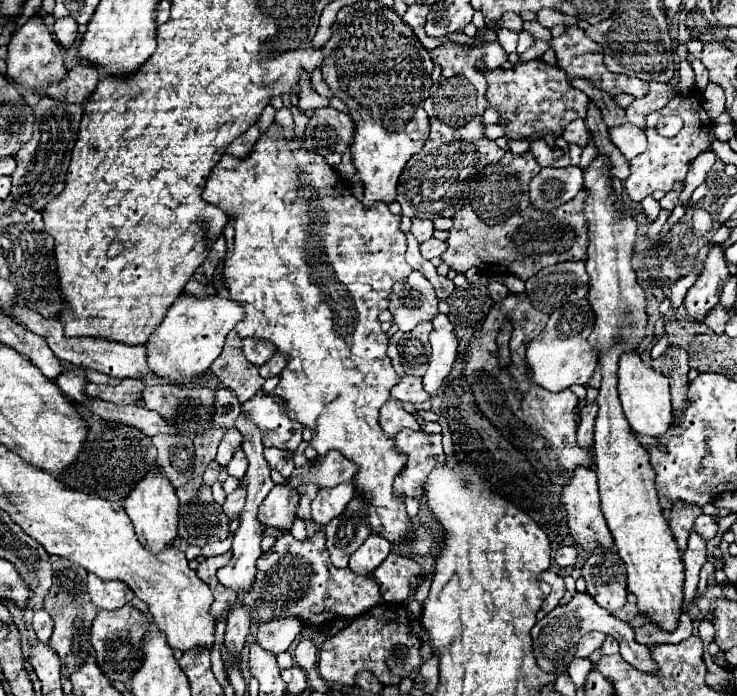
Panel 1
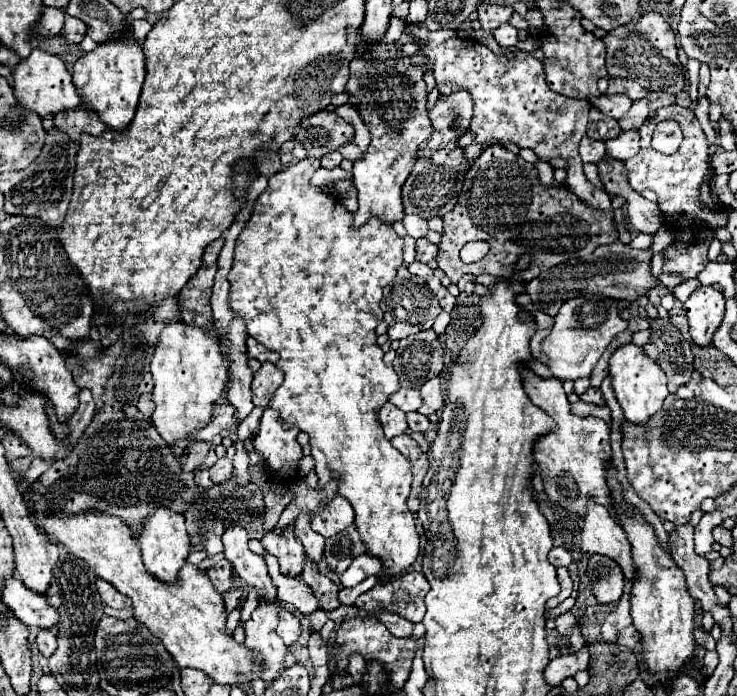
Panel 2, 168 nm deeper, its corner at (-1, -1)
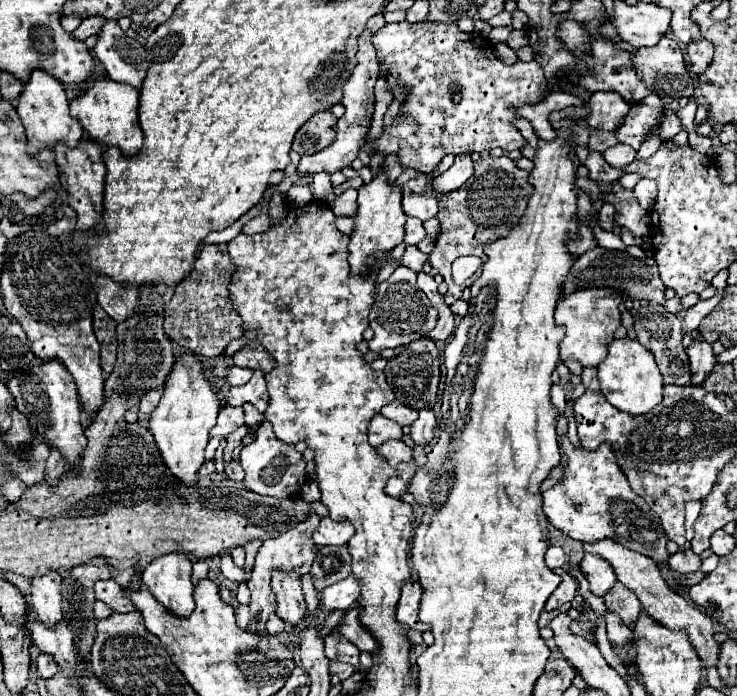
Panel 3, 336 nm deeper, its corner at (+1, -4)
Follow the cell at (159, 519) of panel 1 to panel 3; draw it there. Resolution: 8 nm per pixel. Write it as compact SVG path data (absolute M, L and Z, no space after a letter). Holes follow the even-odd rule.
M173 552L155 558L143 570L147 590L171 614L189 616L195 608L191 584L191 560L183 552Z

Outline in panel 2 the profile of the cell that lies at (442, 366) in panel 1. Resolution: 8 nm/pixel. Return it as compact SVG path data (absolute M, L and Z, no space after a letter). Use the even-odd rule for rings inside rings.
M437 375L431 381L425 381L421 385L421 397L423 397L423 405L419 413L423 415L437 413L443 407L443 377Z

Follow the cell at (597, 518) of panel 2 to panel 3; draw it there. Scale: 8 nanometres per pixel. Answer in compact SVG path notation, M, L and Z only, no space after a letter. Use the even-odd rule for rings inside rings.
M599 540L595 543L584 543L583 550L586 553L599 554L601 558L605 558L611 568L615 570L617 574L617 580L623 582L629 590L633 590L639 598L639 602L643 604L643 610L653 618L657 620L659 624L671 628L671 630L685 630L689 634L689 642L693 644L693 648L697 650L699 658L703 660L705 668L709 666L715 666L717 664L717 658L719 658L719 642L715 642L715 624L711 622L711 618L707 614L703 614L699 608L695 608L695 604L689 604L683 596L679 596L677 592L673 592L667 582L661 578L661 572L657 568L657 564L639 554L639 552L633 552L633 550L627 550L625 546L617 544L615 540Z

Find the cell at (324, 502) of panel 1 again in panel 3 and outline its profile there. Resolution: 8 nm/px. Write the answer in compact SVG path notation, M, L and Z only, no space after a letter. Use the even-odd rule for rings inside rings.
M323 518L319 528L313 534L313 542L317 546L341 546L347 544L353 536L353 526L347 522L335 522L331 518Z

